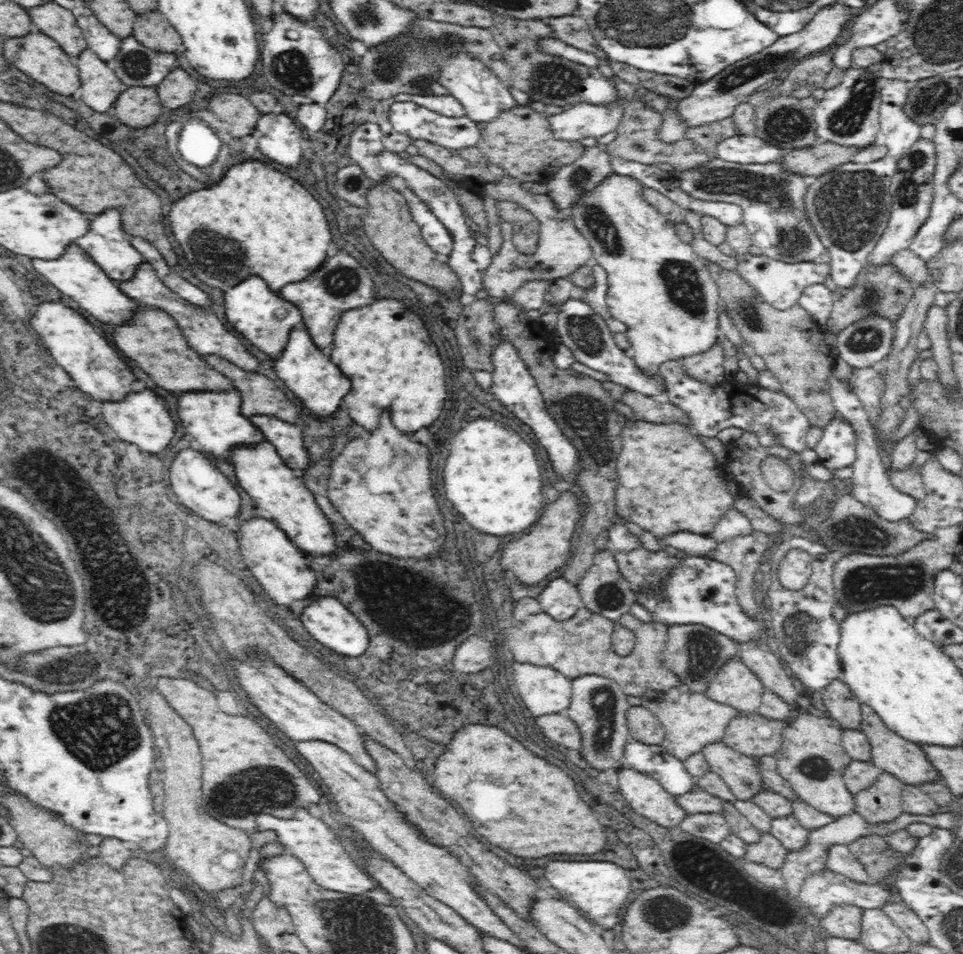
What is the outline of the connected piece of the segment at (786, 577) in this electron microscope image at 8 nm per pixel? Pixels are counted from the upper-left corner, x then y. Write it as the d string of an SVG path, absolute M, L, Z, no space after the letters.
M792 548L778 564L779 582L788 590L802 590L813 573L813 558L808 552Z

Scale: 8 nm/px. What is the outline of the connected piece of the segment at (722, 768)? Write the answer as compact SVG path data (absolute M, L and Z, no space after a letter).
M722 741L706 746L701 752L708 761L710 770L724 779L736 799L748 801L765 788L759 774L759 757L740 754Z

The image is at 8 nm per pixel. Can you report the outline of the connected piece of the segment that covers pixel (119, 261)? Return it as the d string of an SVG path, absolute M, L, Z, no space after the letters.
M106 208L100 214L90 216L90 230L78 238L76 243L90 253L90 258L96 262L96 265L117 282L130 280L136 274L136 270L146 263L142 253L130 243L130 235L122 228L122 217L117 209Z

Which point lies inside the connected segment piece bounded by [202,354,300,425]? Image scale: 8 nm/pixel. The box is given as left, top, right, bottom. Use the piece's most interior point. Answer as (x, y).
(264, 397)

